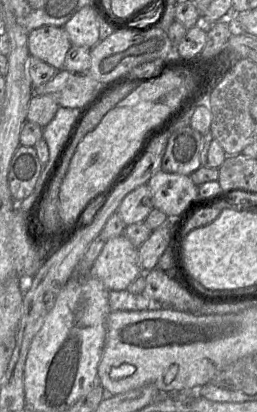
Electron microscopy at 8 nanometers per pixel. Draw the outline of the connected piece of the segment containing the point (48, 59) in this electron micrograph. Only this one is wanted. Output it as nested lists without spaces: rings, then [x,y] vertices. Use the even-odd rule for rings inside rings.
[[[42,26],[29,32],[28,49],[31,56],[54,67],[64,68],[72,43],[63,27]]]

